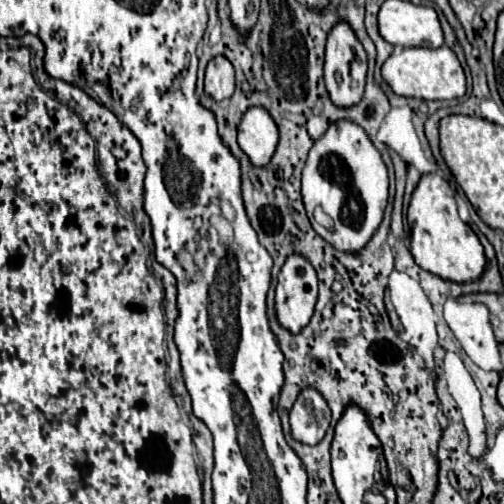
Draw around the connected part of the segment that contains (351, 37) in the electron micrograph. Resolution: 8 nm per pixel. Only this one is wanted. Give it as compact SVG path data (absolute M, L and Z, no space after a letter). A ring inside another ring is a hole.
M339 20L329 36L327 36L327 52L325 52L325 86L329 90L331 100L337 106L353 106L361 100L365 88L365 74L367 74L367 54L355 36L349 22Z

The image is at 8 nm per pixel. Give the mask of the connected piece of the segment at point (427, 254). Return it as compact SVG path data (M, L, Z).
M435 172L421 176L407 210L411 228L411 254L415 262L443 280L471 282L477 280L485 268L485 254L475 232L457 216L455 192L449 182Z

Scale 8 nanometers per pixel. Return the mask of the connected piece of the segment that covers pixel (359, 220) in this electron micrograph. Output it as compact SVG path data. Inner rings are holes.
M351 120L333 122L325 136L319 138L311 148L301 182L305 210L315 232L343 252L361 250L381 224L389 196L387 166L379 150L369 140L367 132ZM315 206L321 206L323 212L331 216L333 228L317 224L317 220L313 218Z

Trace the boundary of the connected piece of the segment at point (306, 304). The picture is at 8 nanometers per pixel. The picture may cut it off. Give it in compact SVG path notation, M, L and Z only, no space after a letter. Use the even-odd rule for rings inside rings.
M291 254L285 260L275 290L275 310L283 328L299 332L311 320L317 284L315 268L301 254Z

